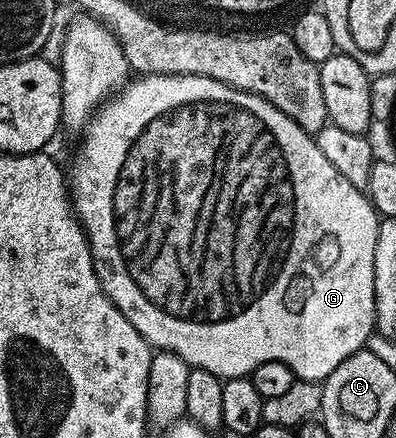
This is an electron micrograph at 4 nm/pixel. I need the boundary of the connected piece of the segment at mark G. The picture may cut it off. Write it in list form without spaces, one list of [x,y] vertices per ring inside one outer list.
[[[147,74],[126,81],[125,85],[112,98],[102,102],[92,118],[89,119],[89,123],[85,125],[83,137],[85,137],[85,146],[81,146],[77,150],[77,163],[71,168],[68,167],[67,170],[67,185],[69,197],[73,203],[73,213],[77,215],[81,225],[85,227],[85,235],[89,237],[93,267],[103,292],[112,300],[115,308],[119,308],[119,312],[123,312],[123,316],[127,316],[127,320],[131,320],[131,324],[135,324],[135,332],[139,332],[139,336],[148,340],[150,346],[157,350],[175,352],[190,368],[206,370],[222,380],[244,378],[252,375],[253,370],[259,368],[259,364],[267,364],[267,360],[279,360],[283,364],[287,364],[287,368],[291,368],[294,379],[318,384],[324,383],[325,378],[331,376],[331,372],[335,372],[335,368],[339,368],[339,364],[343,364],[343,360],[347,360],[347,356],[366,349],[368,342],[365,341],[371,336],[374,337],[377,324],[375,316],[375,240],[377,239],[379,215],[373,209],[369,195],[362,187],[349,183],[345,177],[339,176],[339,172],[335,172],[335,164],[331,164],[331,160],[327,160],[327,156],[323,156],[323,152],[319,152],[316,137],[307,133],[303,128],[299,128],[299,124],[295,124],[295,120],[291,120],[286,114],[279,112],[279,108],[275,108],[258,94],[243,92],[239,88],[228,86],[219,80],[211,80],[207,76]]]

